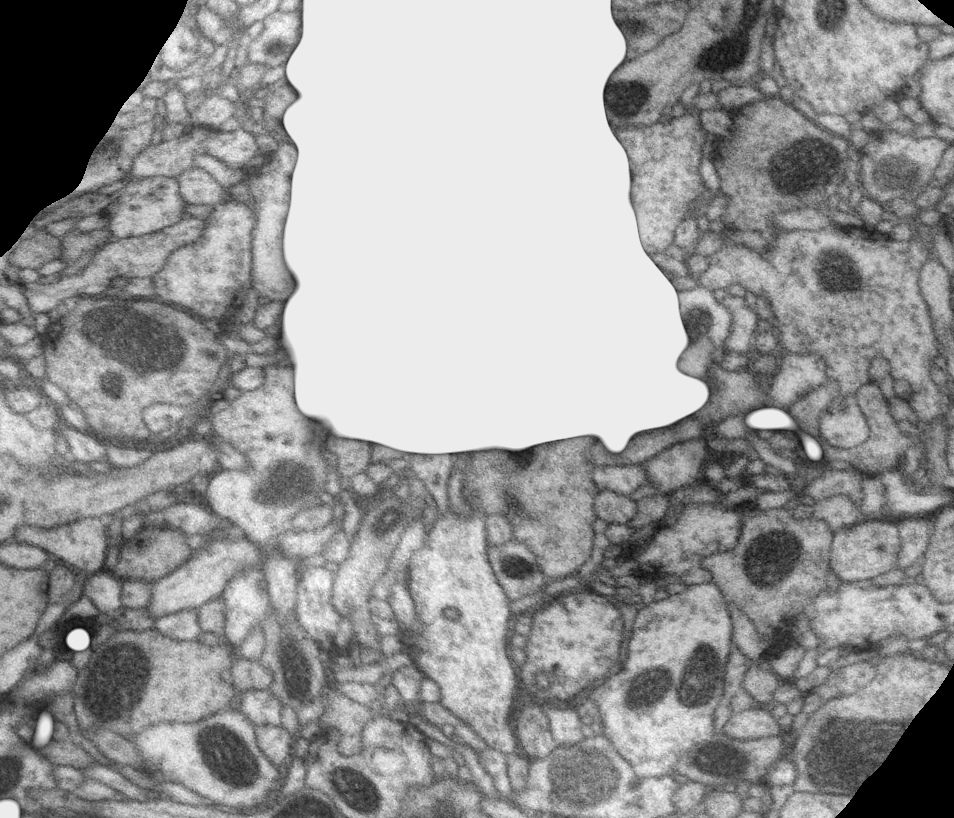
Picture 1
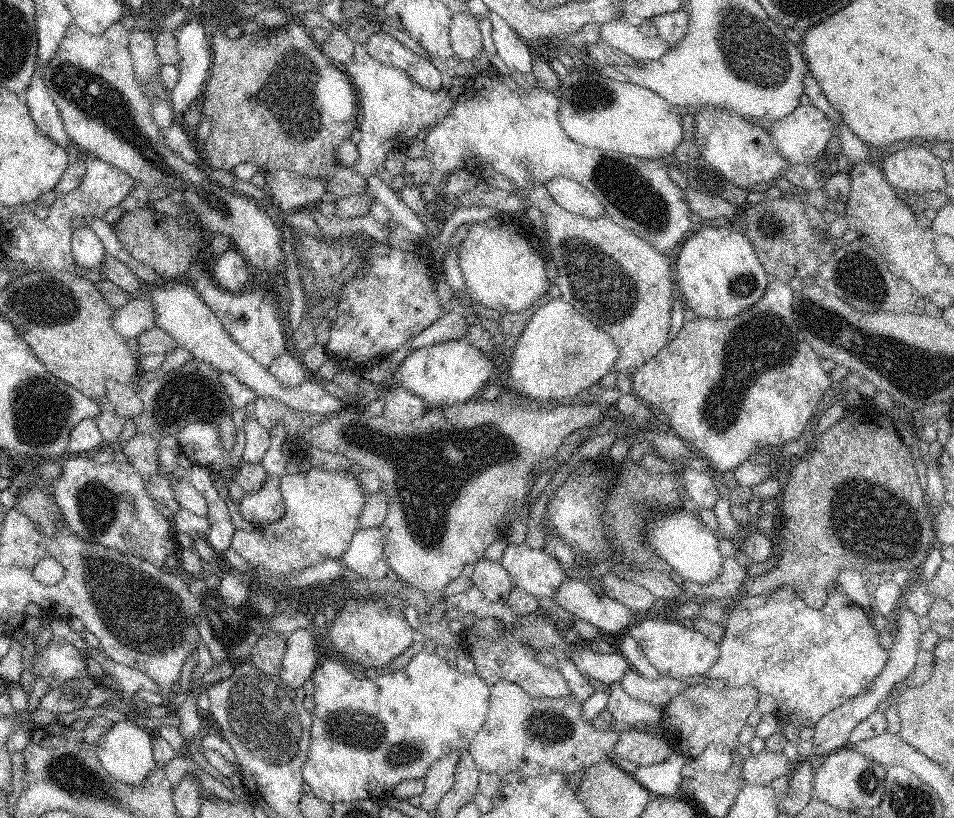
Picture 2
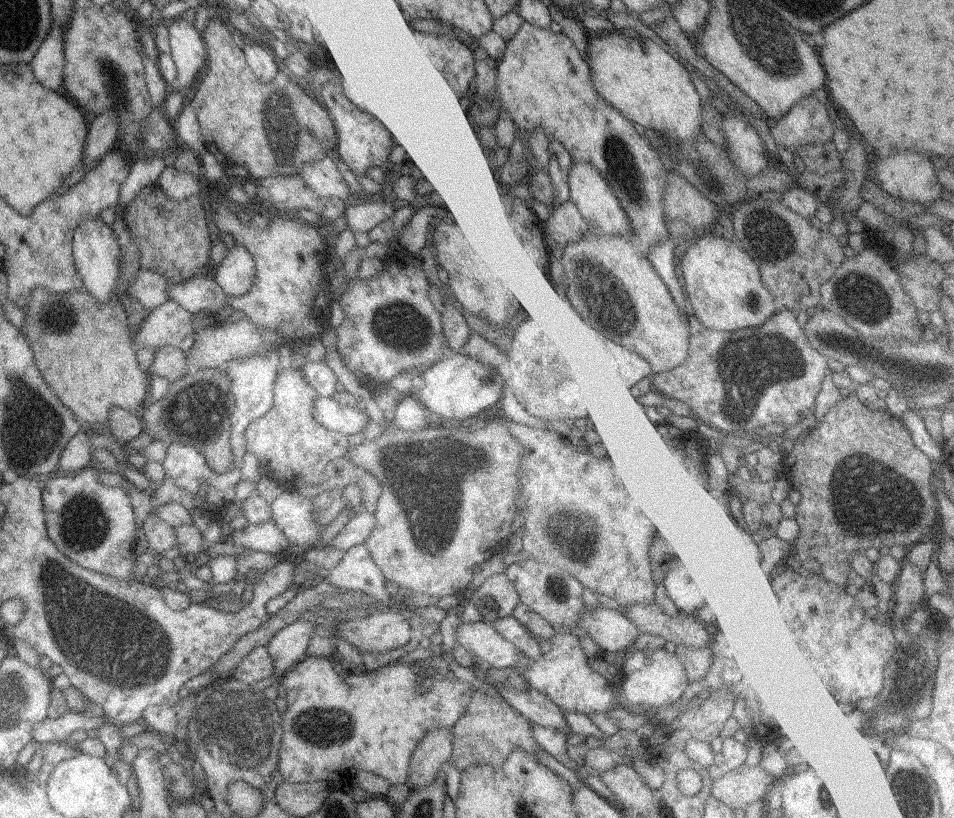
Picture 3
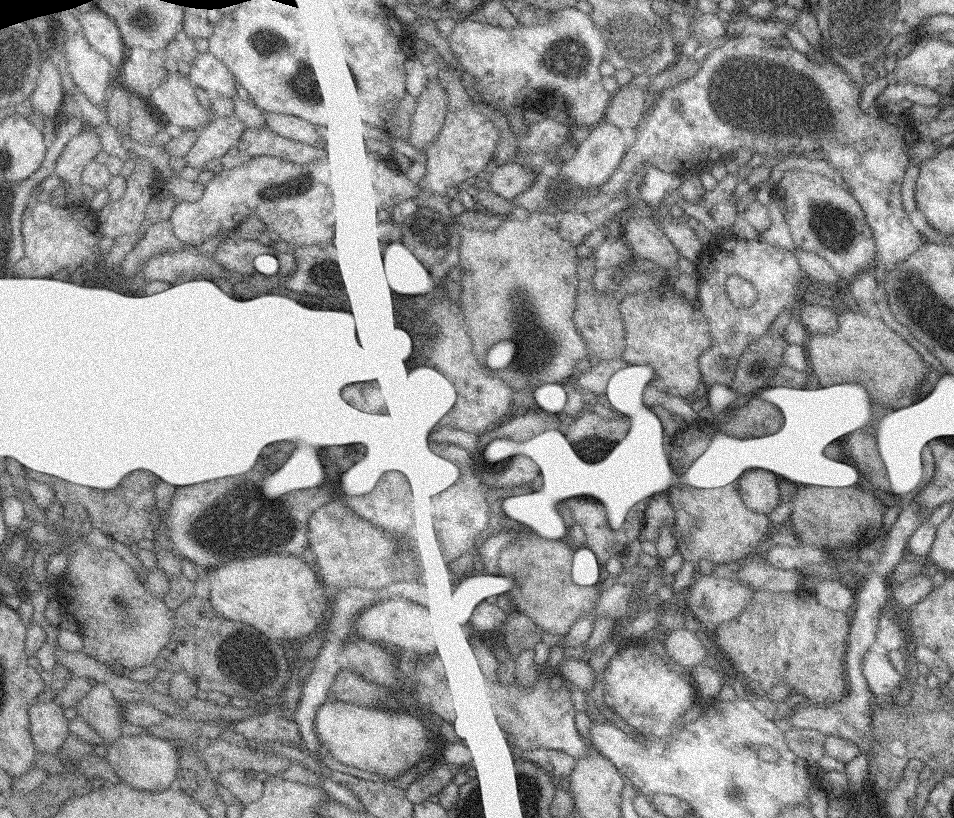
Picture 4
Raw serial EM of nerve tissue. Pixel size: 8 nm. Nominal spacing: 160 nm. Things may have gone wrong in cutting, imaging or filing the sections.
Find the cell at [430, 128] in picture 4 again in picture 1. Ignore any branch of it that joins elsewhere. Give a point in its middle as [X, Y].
[761, 682]

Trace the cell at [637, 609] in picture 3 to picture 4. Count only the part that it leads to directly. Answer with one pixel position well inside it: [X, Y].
[169, 267]

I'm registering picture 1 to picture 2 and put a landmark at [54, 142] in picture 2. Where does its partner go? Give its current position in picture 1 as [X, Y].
[19, 562]

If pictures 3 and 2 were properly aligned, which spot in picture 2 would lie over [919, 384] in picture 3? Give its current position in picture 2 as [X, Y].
[909, 383]

